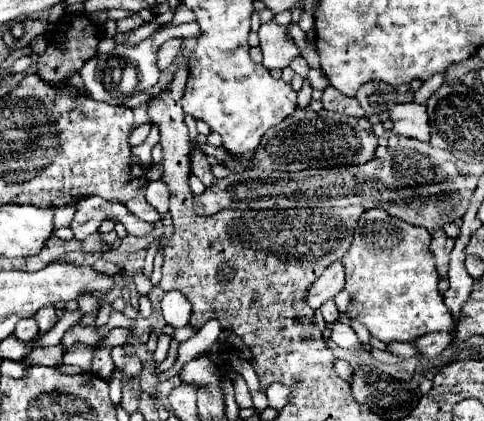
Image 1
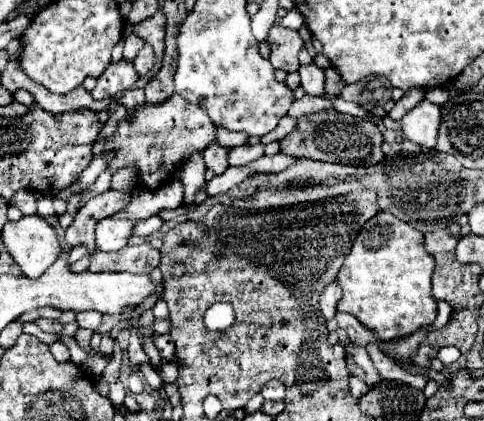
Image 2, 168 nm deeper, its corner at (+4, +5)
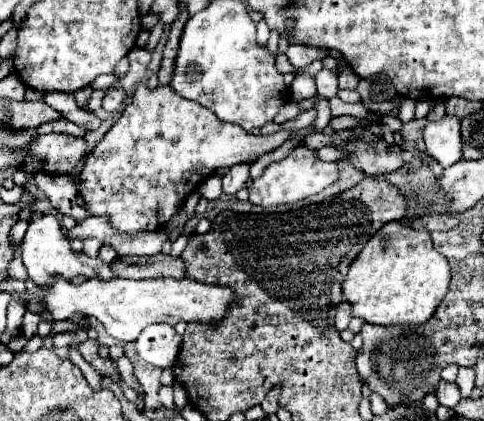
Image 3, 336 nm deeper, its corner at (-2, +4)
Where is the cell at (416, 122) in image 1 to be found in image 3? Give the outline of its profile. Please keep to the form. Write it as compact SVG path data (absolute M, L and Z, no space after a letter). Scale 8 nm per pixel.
M444 116L438 122L428 122L424 126L424 142L426 142L428 154L444 168L450 168L462 158L460 118Z

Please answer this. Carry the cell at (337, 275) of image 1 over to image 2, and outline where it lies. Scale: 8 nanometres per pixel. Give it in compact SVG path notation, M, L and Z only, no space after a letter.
M334 281L320 295L320 309L324 319L332 319L336 315L336 305L340 299L342 299L342 291L340 291L340 285Z

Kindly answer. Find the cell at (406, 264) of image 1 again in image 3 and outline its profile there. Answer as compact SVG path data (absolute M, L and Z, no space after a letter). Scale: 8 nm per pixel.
M394 220L384 224L354 258L342 292L344 300L352 304L352 316L378 326L406 326L430 320L448 290L448 282L448 260L434 250L430 234Z

